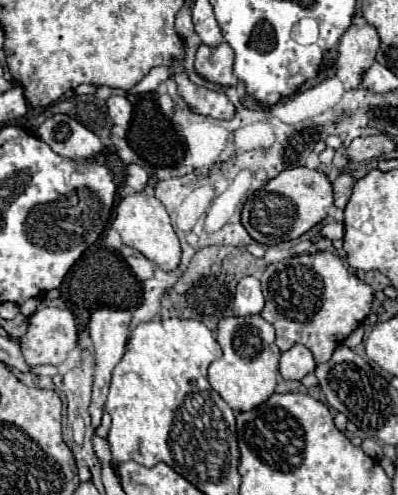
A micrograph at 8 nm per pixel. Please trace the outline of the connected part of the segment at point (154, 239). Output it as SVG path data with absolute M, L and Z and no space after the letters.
M131 194L131 196L121 198L111 226L119 232L123 244L139 250L145 258L149 258L153 264L157 264L157 268L161 268L165 272L173 272L179 266L179 262L181 262L179 236L171 226L171 218L169 218L167 210L163 208L163 204L157 198L145 198L143 194Z

